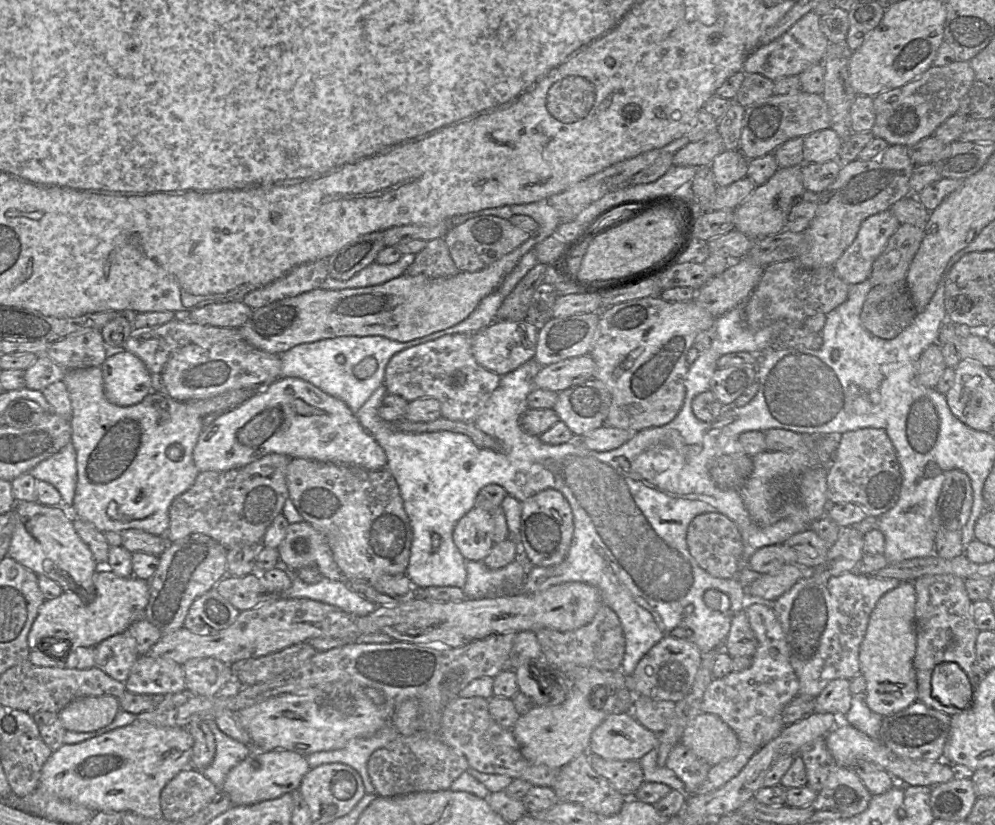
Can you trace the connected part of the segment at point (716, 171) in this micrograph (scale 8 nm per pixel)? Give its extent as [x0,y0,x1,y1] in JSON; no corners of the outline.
[710,150,748,187]

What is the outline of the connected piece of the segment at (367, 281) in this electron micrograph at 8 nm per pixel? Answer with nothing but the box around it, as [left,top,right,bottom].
[320,253,415,289]

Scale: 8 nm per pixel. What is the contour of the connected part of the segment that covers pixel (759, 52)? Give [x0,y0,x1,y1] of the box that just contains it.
[742,12,830,81]

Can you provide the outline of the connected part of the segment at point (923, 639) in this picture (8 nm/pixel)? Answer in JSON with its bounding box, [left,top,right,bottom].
[913,574,979,716]

